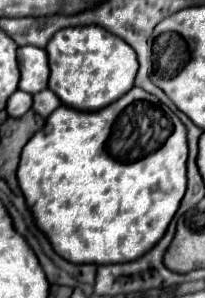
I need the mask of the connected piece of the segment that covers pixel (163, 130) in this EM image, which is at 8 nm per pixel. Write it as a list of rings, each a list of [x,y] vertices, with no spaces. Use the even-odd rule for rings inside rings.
[[[135,86],[117,102],[97,112],[79,112],[69,106],[59,106],[46,119],[43,130],[25,144],[17,178],[39,228],[49,236],[59,256],[73,264],[119,264],[137,260],[163,238],[187,188],[185,162],[185,126],[179,120],[171,124],[157,96]]]

